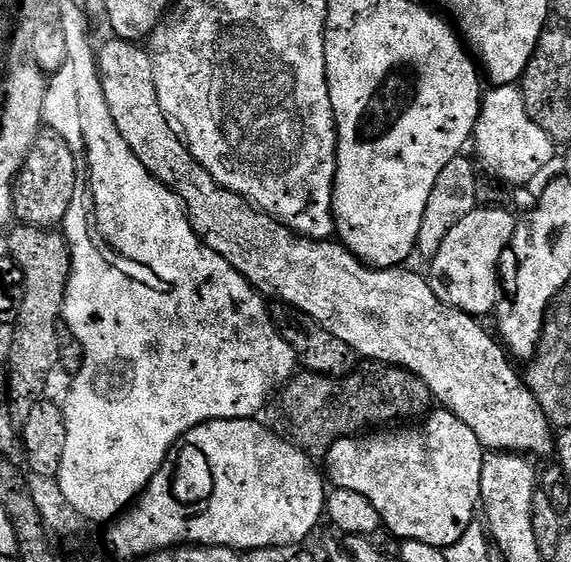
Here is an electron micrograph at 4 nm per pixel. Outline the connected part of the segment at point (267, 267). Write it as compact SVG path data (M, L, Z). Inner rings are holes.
M111 40L98 49L100 82L110 115L118 131L122 131L122 139L126 139L130 151L138 155L142 167L146 167L150 175L171 189L186 206L190 227L203 245L222 255L222 259L226 259L234 271L241 273L257 293L310 315L310 319L326 327L330 335L338 335L338 339L342 339L342 343L349 345L361 358L369 357L367 360L372 363L394 365L419 377L443 408L462 419L462 423L466 423L466 427L478 435L485 450L531 455L533 458L544 457L551 449L553 452L554 430L548 416L528 388L527 380L521 374L520 377L516 374L517 366L510 360L503 344L498 343L493 334L492 338L480 326L483 324L477 318L442 303L427 280L421 274L419 277L411 273L408 267L371 268L359 261L343 244L332 239L311 241L308 237L301 237L249 205L234 191L222 188L197 163L173 122L162 111L154 87L154 67L147 48L131 41Z

